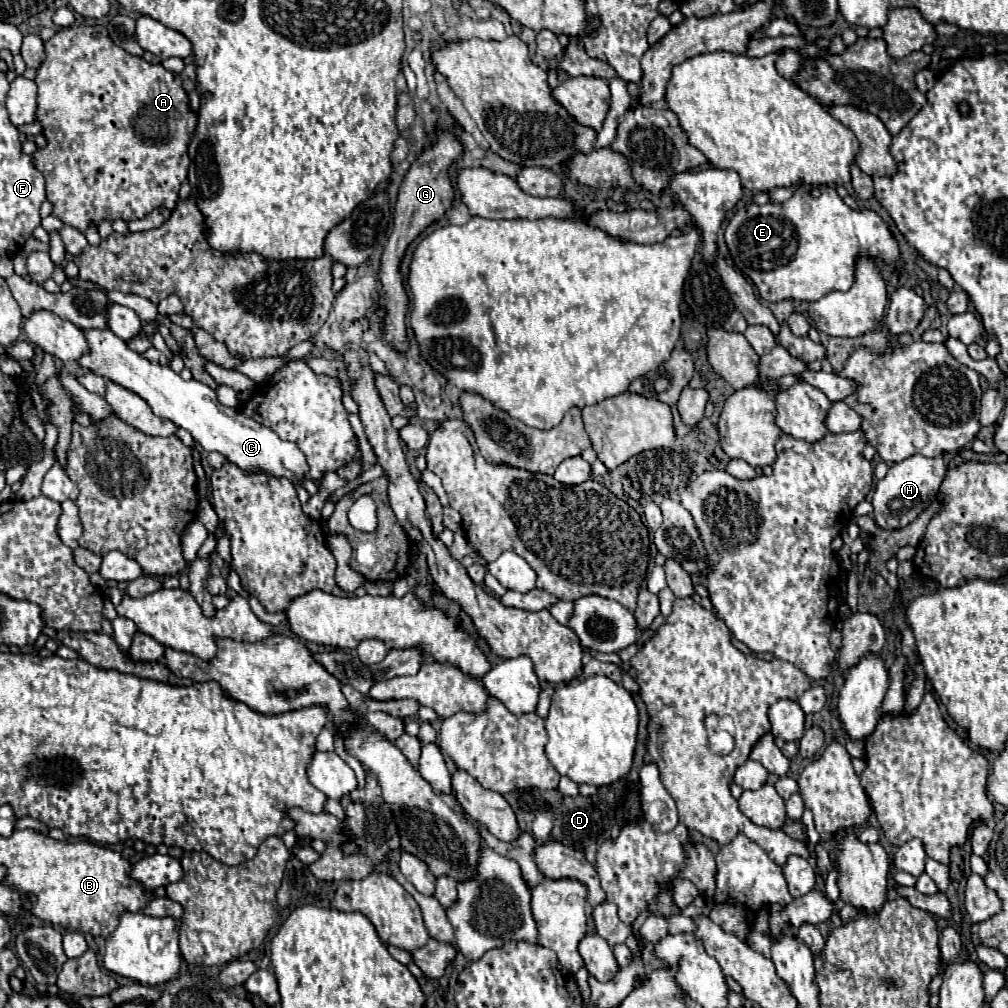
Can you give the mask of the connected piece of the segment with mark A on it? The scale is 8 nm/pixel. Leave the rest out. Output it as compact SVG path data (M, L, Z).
M100 24L98 26L70 26L70 28L64 28L64 30L58 30L48 42L44 42L44 50L46 50L46 60L36 70L34 82L38 86L36 118L42 126L46 146L36 148L36 152L32 154L32 160L34 160L34 166L38 164L38 170L42 172L44 180L46 180L46 198L54 206L52 216L60 218L66 226L72 226L80 232L86 232L90 224L98 226L102 220L114 222L114 220L122 218L124 222L130 222L130 220L144 218L146 214L150 214L156 208L174 210L174 206L178 202L178 190L180 190L182 182L186 180L186 172L188 172L188 166L190 166L188 144L190 144L190 138L194 136L194 130L196 130L196 124L198 124L198 116L190 108L188 94L182 86L180 74L174 74L174 72L166 70L162 64L148 64L144 58L128 54L126 50L122 50L120 46L116 46L110 40L108 30Z

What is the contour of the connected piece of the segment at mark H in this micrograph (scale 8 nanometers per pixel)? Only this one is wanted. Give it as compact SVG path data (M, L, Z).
M914 454L902 462L892 464L888 474L878 482L874 496L872 496L874 522L886 530L896 530L896 528L908 526L922 510L928 508L932 498L938 494L944 476L946 476L946 464L944 464L942 456L926 458L926 456Z

